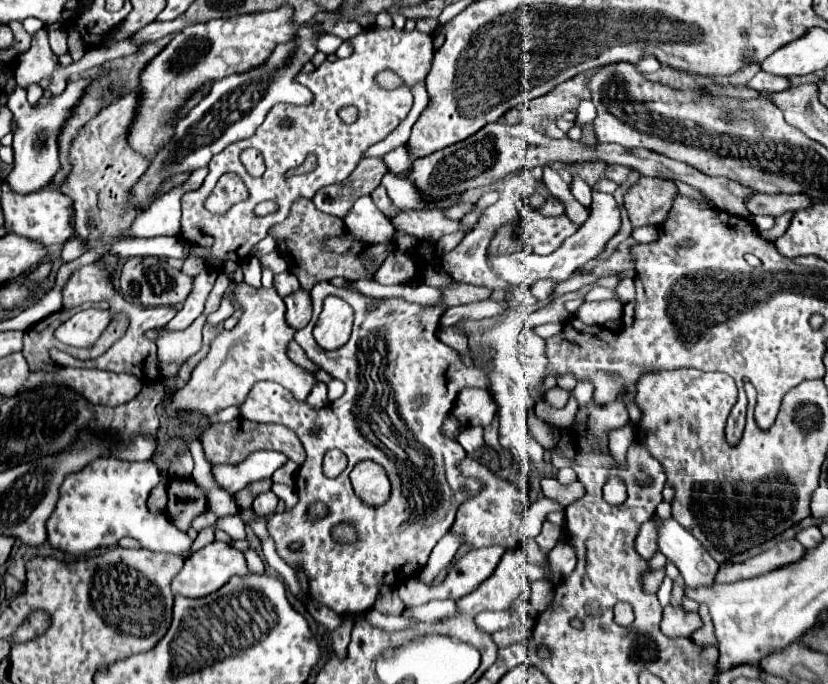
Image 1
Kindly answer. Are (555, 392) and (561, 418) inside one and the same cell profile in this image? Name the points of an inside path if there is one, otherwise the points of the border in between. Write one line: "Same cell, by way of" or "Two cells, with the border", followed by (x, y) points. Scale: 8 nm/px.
Two cells, with the border (544, 399), (546, 400), (546, 403), (548, 403), (548, 405), (552, 406), (553, 408), (563, 409), (568, 403), (570, 397), (569, 391)

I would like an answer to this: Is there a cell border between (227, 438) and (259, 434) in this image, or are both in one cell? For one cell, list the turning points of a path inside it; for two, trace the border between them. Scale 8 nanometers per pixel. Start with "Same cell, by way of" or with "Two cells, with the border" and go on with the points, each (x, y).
Same cell, by way of (243, 436)

